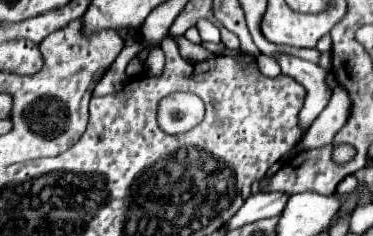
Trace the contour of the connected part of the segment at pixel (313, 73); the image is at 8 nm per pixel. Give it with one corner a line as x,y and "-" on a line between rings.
281,54
277,58
277,62
279,62
283,74
293,76
297,82
301,82
305,86
307,96
303,110
301,110
301,122
303,122
303,128
309,128
311,122
321,114
321,110
327,106
327,102
331,98
331,90
325,84
327,70
319,68
313,62
305,62
301,58
287,56
287,54

